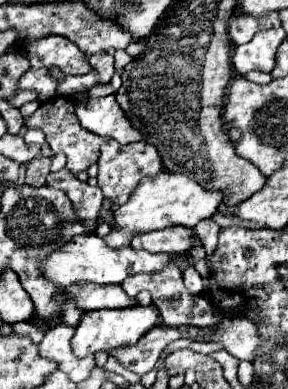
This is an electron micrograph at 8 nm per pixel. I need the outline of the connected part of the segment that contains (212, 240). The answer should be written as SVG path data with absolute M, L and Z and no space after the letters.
M212 218L200 221L194 228L195 233L202 241L206 252L206 265L210 269L210 257L214 253L218 243L220 227Z

